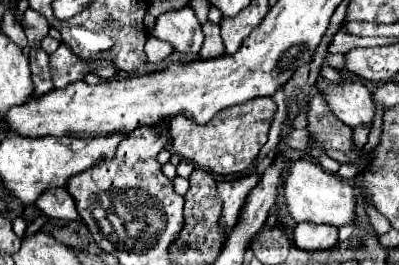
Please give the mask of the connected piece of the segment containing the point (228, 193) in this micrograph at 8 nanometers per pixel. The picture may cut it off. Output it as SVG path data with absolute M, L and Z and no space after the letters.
M254 173L254 175L246 175L246 177L240 177L236 181L220 181L216 183L218 187L218 193L224 201L224 211L222 211L222 219L220 219L220 225L224 227L224 231L228 233L234 223L238 223L238 213L246 201L246 195L250 193L250 189L260 181L260 177Z

